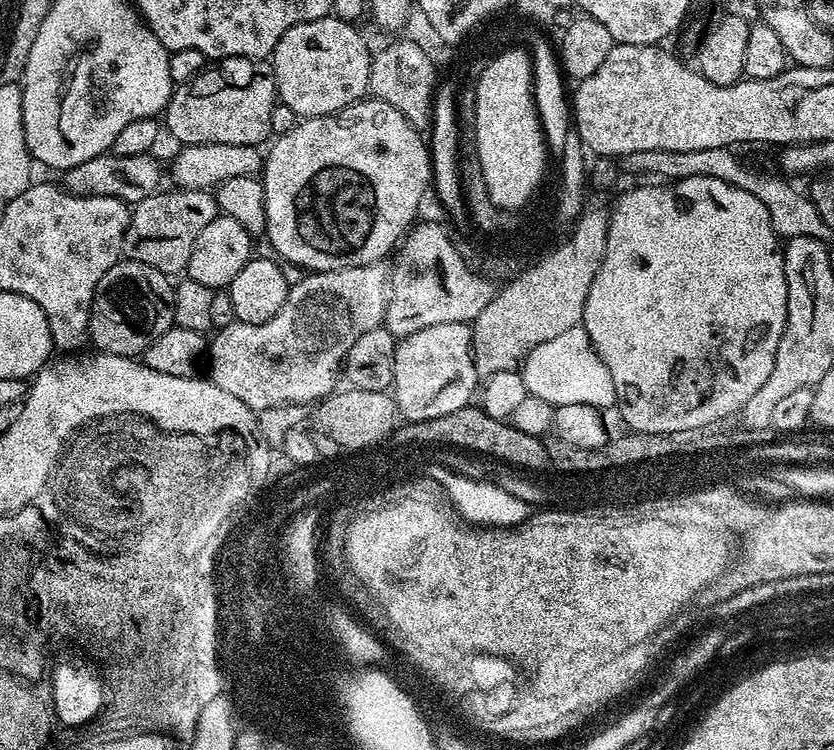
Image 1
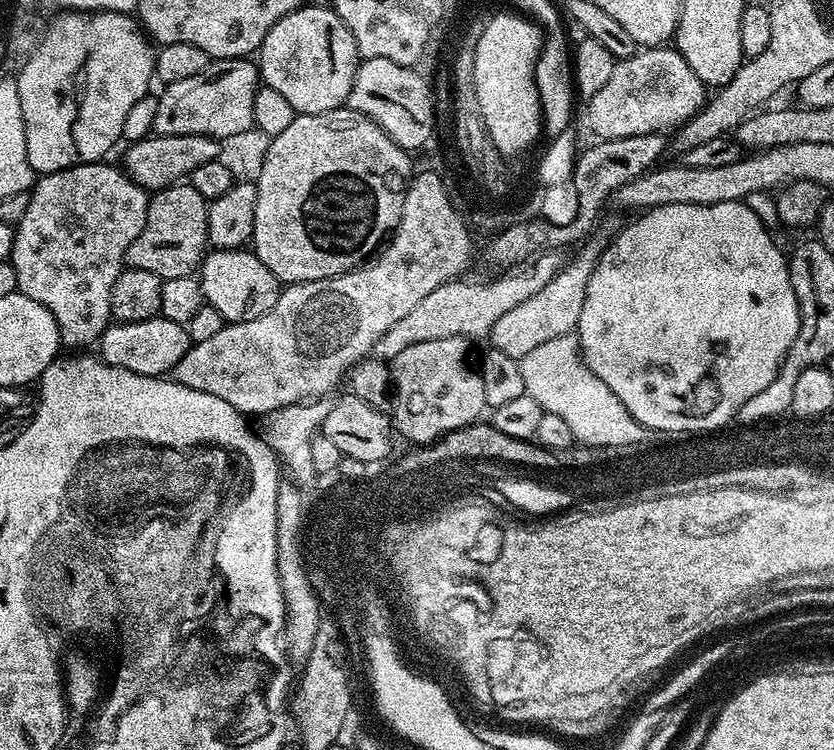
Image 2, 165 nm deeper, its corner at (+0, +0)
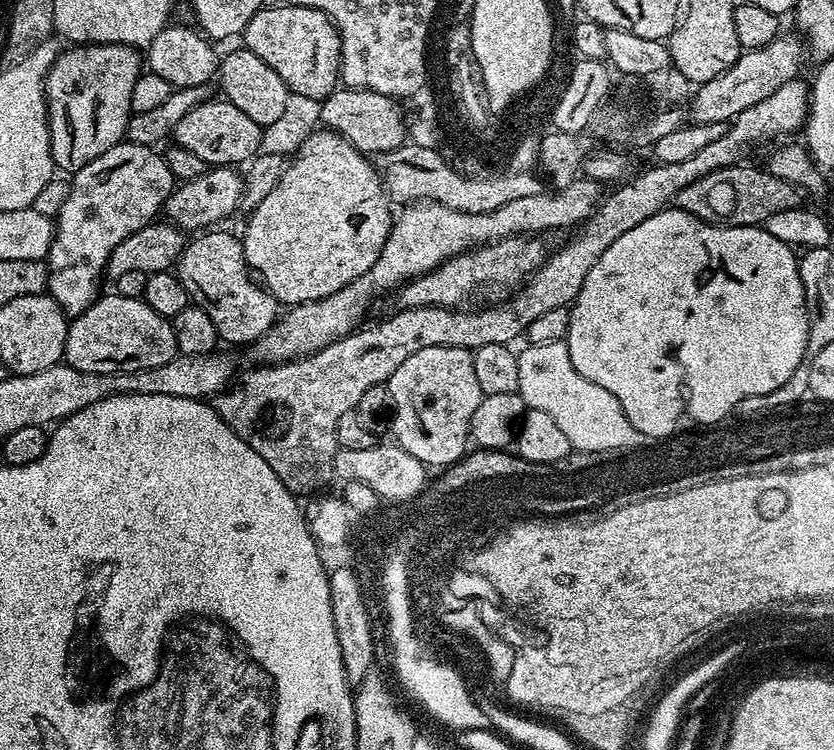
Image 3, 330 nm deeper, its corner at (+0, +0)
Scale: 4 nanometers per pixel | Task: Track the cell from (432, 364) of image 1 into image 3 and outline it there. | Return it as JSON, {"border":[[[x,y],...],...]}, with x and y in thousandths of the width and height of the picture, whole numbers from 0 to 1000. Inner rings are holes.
{"border":[[[516,461],[492,472],[463,513],[468,529],[468,576],[487,605],[496,605],[514,625],[531,627],[555,611],[564,597],[568,547],[580,523],[568,499],[566,469],[560,464]]]}

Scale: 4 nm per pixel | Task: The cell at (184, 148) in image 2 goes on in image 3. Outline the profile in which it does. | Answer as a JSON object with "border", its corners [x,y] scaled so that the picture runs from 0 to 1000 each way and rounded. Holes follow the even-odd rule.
{"border":[[[251,131],[233,141],[228,152],[223,152],[213,161],[213,168],[209,168],[206,175],[205,185],[210,196],[222,197],[231,205],[237,205],[237,211],[242,211],[246,221],[293,221],[312,203],[315,181],[317,172],[296,152],[290,152],[285,141],[267,131],[260,133]]]}

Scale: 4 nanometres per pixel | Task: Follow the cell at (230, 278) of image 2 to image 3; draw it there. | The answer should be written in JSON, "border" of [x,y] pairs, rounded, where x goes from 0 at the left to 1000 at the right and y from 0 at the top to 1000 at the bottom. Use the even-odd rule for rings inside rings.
{"border":[[[249,307],[236,313],[236,320],[227,319],[209,361],[223,381],[227,401],[252,419],[252,429],[257,429],[259,447],[267,457],[302,461],[331,433],[338,407],[305,372],[293,343],[291,319],[259,308],[264,307]]]}

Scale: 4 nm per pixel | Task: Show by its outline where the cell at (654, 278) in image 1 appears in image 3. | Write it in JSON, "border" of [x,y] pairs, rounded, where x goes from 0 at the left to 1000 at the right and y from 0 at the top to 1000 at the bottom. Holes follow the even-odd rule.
{"border":[[[802,275],[775,291],[775,296],[765,296],[760,307],[751,307],[751,312],[746,312],[746,317],[735,323],[727,339],[722,339],[722,344],[712,349],[707,365],[703,365],[703,376],[698,376],[691,399],[683,407],[679,457],[683,467],[683,483],[688,483],[688,493],[693,493],[698,504],[707,504],[712,515],[731,520],[731,525],[741,531],[751,557],[755,557],[755,563],[775,584],[805,583],[812,575],[811,564],[819,557],[820,549],[827,559],[839,564],[836,567],[853,568],[875,553],[884,539],[921,529],[944,507],[951,505],[958,497],[954,495],[958,491],[960,495],[965,484],[966,471],[970,468],[969,409],[956,337],[944,325],[932,324],[929,317],[921,313],[916,301],[849,299],[836,288],[823,285],[817,277]]]}

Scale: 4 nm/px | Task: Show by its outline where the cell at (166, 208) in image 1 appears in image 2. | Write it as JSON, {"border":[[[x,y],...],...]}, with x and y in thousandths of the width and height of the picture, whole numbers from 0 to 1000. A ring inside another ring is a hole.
{"border":[[[228,243],[205,245],[193,256],[181,257],[175,301],[170,301],[170,312],[156,323],[149,340],[150,353],[165,360],[180,360],[180,365],[191,368],[193,375],[231,367],[252,331],[249,275],[251,268],[237,259]]]}

